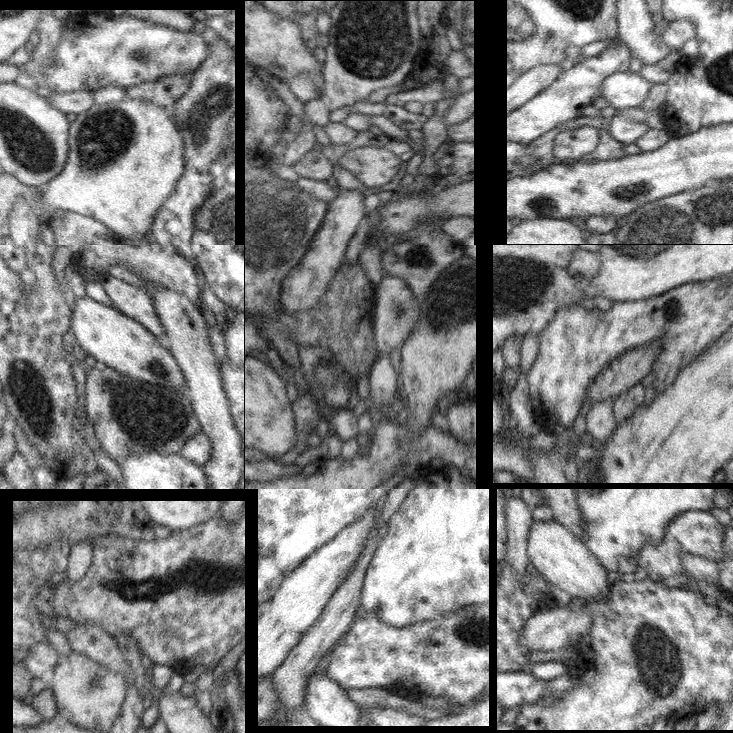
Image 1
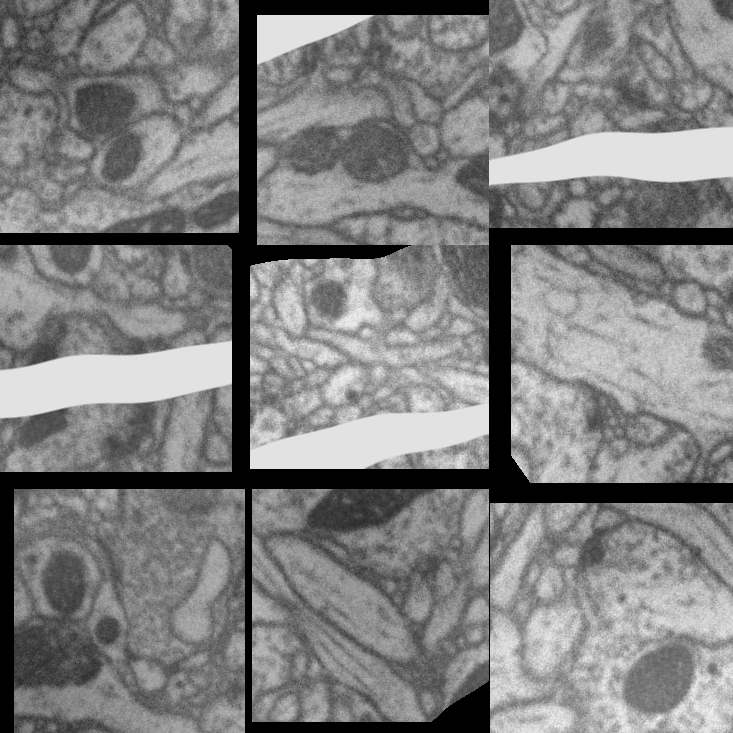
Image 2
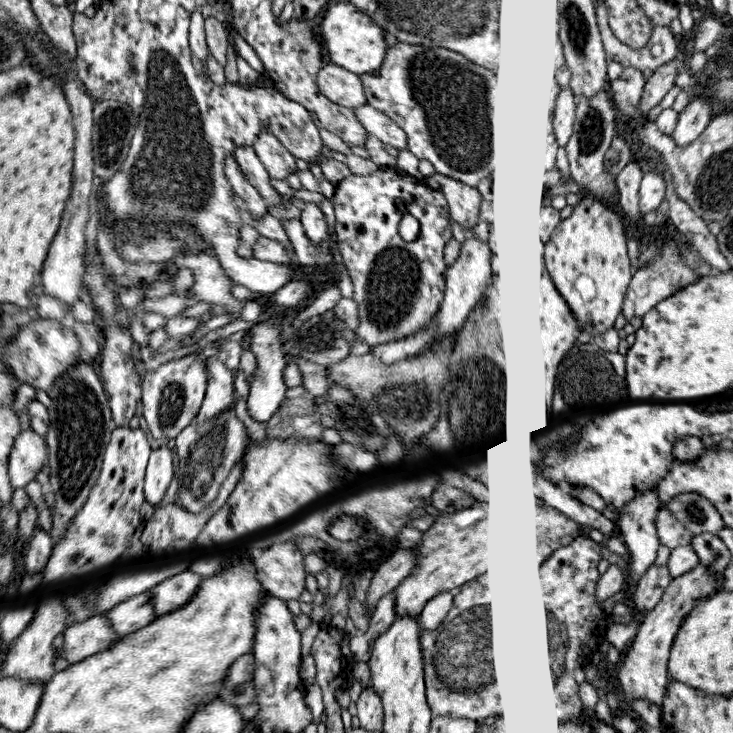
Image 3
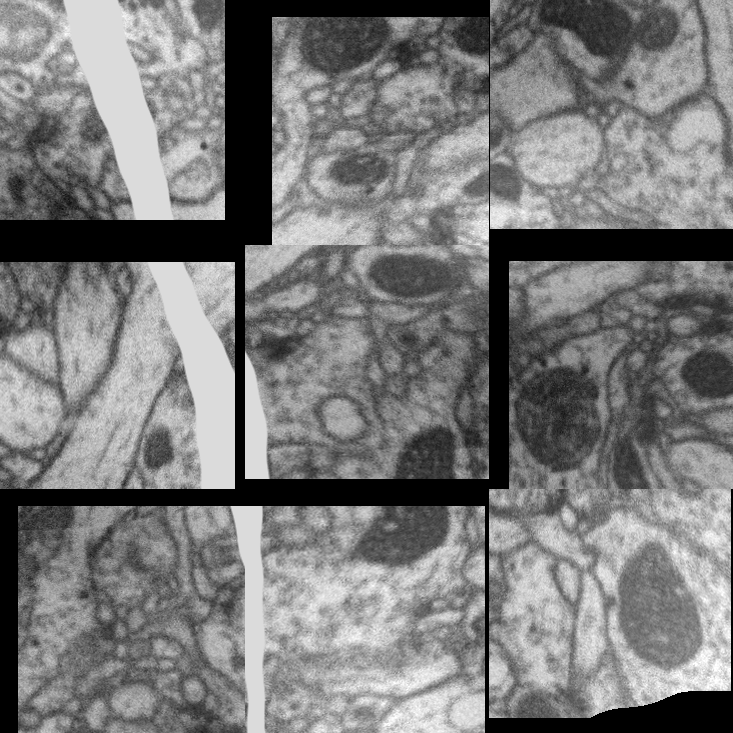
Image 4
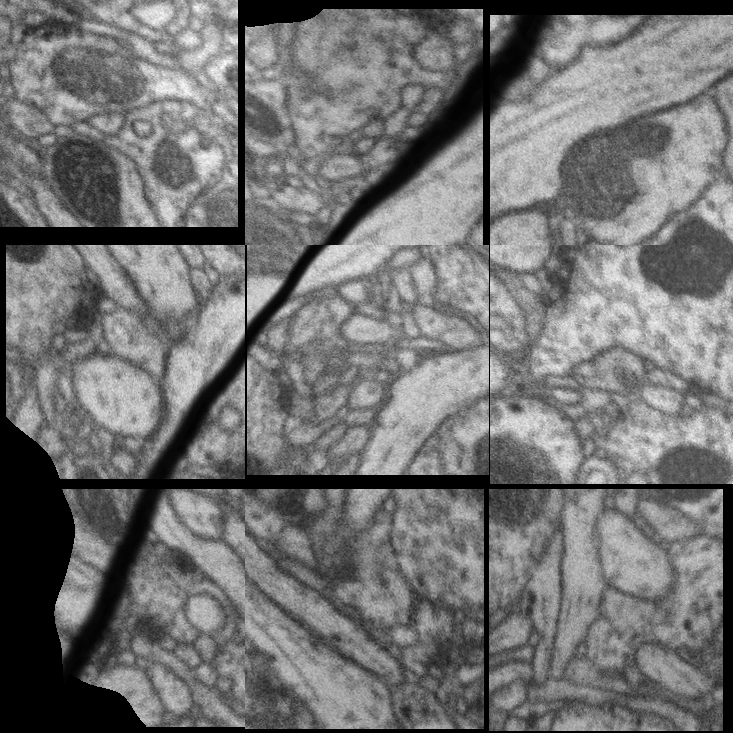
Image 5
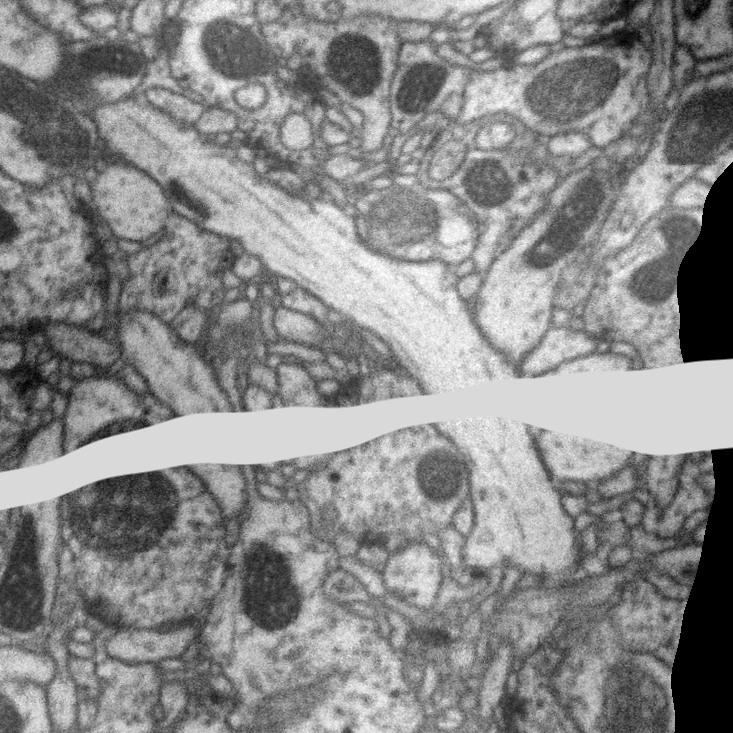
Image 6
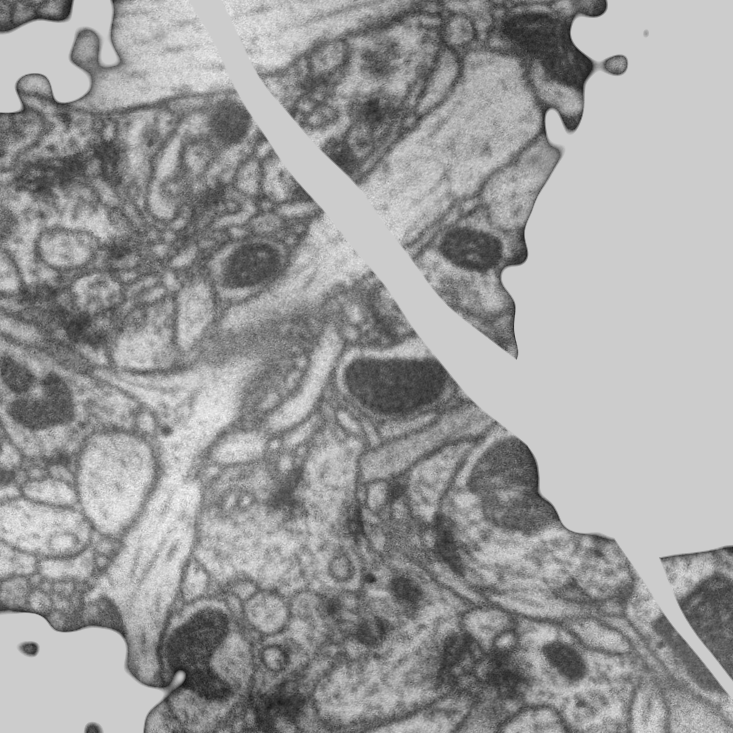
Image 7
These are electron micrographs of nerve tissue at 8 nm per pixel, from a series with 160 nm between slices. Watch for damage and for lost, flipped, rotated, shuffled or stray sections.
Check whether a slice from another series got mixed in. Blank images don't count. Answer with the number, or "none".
3

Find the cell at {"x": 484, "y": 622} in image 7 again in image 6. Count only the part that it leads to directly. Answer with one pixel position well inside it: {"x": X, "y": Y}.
{"x": 140, "y": 646}

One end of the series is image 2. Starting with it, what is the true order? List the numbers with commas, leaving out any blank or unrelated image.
2, 1, 5, 6, 4, 7

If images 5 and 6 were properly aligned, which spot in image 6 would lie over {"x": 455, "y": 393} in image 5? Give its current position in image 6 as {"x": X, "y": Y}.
{"x": 183, "y": 398}

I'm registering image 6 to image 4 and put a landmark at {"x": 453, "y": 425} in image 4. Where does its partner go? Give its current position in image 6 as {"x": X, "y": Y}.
{"x": 240, "y": 529}

